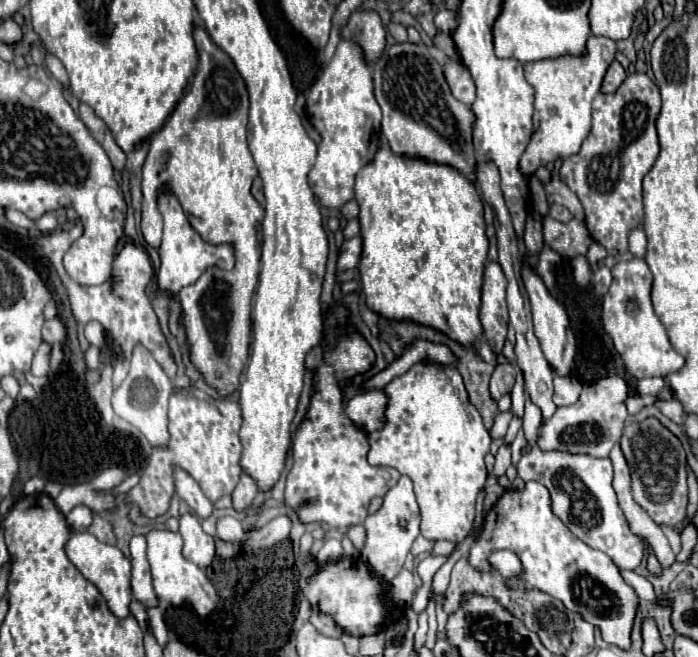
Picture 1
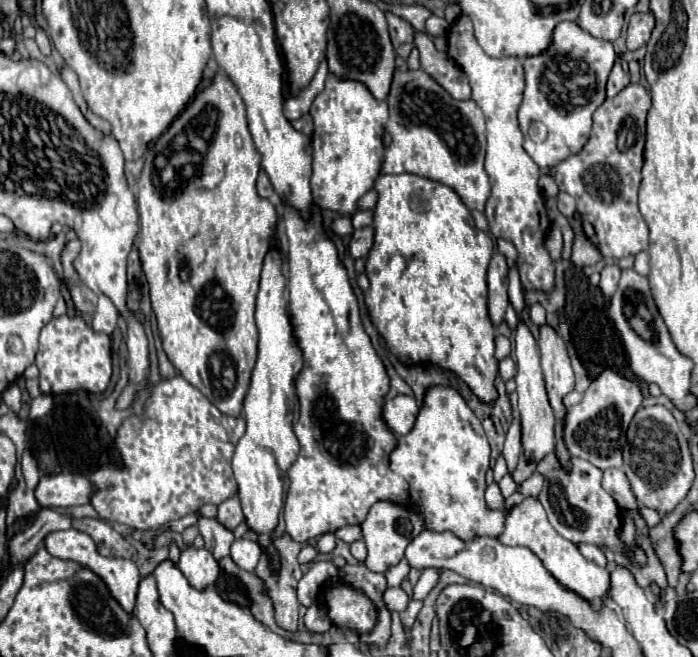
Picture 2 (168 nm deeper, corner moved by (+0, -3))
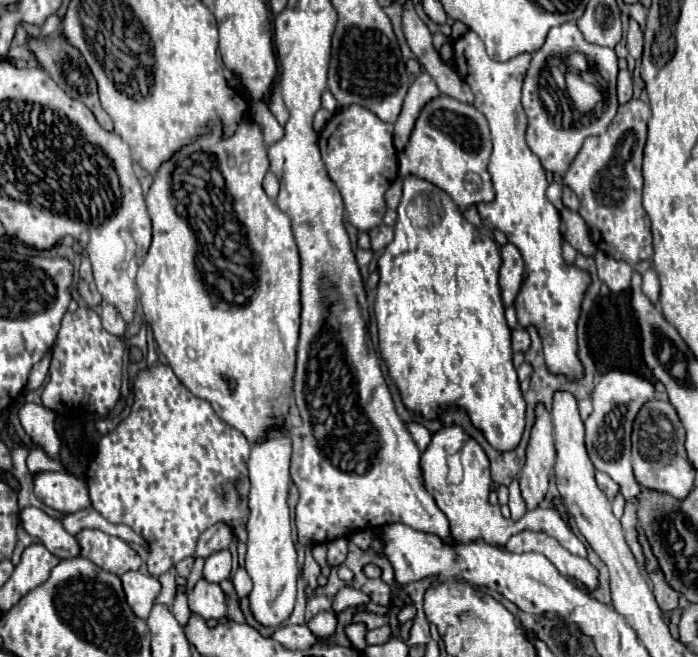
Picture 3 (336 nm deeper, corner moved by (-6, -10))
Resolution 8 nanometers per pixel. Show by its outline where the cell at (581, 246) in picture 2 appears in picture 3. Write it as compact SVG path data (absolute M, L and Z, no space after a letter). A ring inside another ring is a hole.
M570 208L560 210L562 216L562 236L566 242L570 242L580 254L592 256L596 252L594 242L590 240L590 232L586 222L578 212L570 212Z

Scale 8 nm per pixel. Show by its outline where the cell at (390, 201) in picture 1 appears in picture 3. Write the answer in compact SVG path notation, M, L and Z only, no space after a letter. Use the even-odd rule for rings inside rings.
M414 174L404 178L394 240L384 248L378 260L380 282L374 312L378 320L380 354L406 410L426 420L436 420L448 406L462 408L472 426L484 434L494 450L510 452L520 444L524 434L526 402L512 364L512 330L504 318L498 284L500 266L498 244L492 238L484 240L444 190Z

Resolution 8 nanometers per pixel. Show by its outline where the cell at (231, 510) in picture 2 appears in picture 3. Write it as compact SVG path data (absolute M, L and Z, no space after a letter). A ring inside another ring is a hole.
M214 524L206 532L202 532L192 558L204 558L206 560L206 556L212 556L218 550L226 550L232 540L234 540L234 536L232 536L230 526Z

